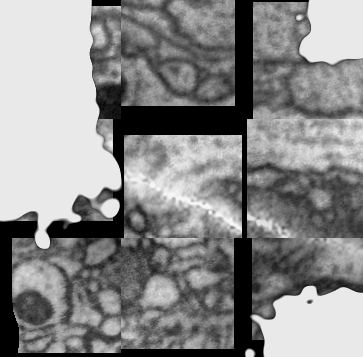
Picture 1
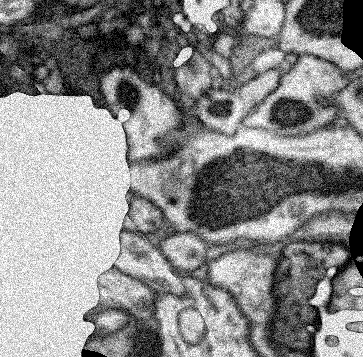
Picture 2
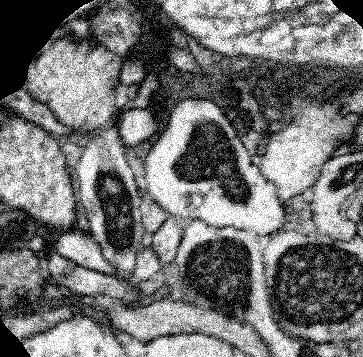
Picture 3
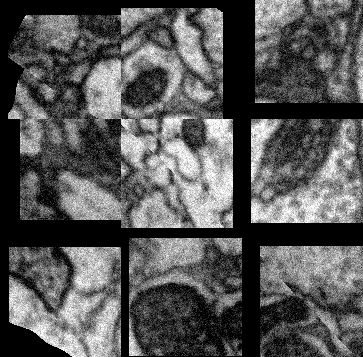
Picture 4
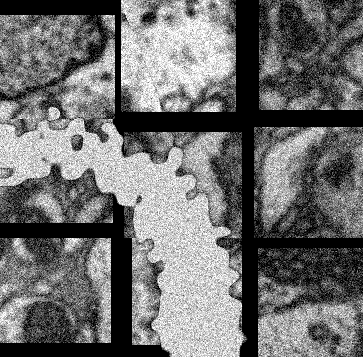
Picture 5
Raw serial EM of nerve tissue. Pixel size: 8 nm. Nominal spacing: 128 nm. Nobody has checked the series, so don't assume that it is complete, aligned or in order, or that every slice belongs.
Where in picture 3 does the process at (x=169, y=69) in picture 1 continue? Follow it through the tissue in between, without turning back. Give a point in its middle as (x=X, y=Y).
(x=165, y=242)

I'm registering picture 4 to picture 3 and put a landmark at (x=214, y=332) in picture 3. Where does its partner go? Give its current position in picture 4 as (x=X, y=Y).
(x=106, y=255)

